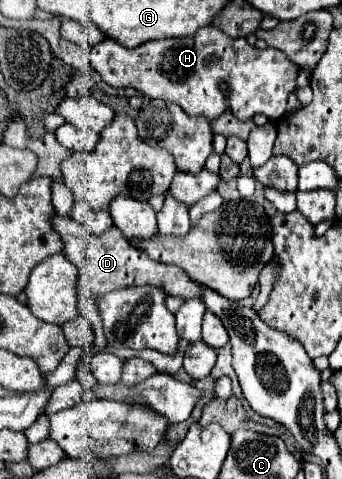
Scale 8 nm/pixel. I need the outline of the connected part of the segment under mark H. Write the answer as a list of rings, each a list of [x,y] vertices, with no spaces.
[[[204,26],[190,38],[154,40],[132,50],[106,38],[90,50],[90,60],[106,84],[114,88],[136,88],[148,98],[176,102],[188,116],[204,116],[208,120],[216,120],[226,110],[230,110],[238,120],[250,120],[258,112],[266,114],[270,120],[278,120],[286,112],[288,96],[296,90],[296,78],[300,74],[298,64],[294,64],[284,52],[274,50],[272,46],[260,50],[244,38],[230,38],[222,34],[222,30],[214,26]]]

